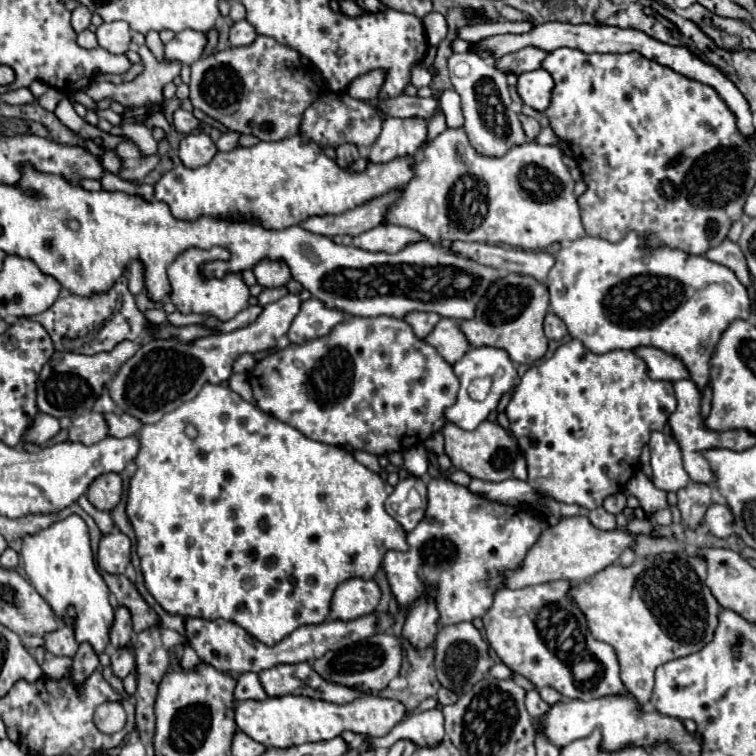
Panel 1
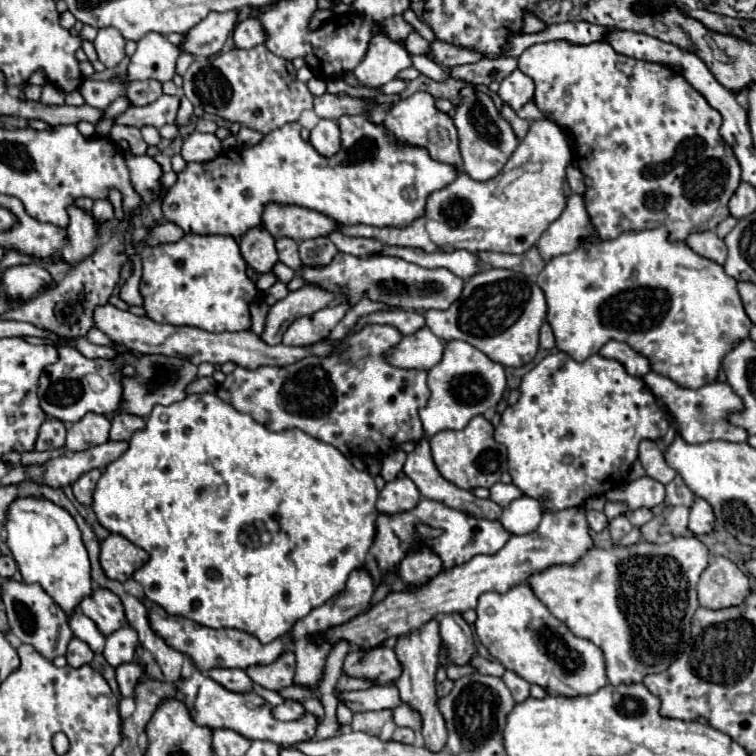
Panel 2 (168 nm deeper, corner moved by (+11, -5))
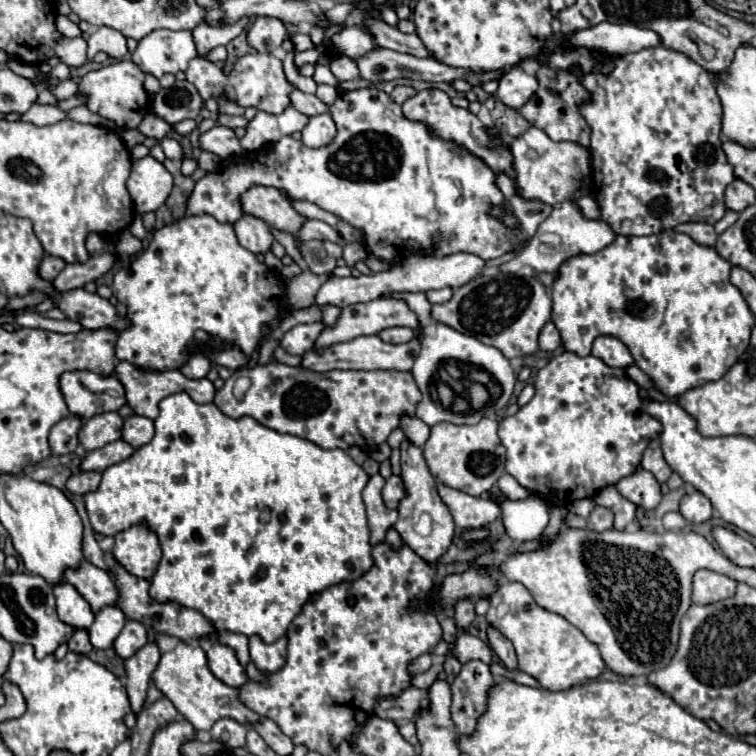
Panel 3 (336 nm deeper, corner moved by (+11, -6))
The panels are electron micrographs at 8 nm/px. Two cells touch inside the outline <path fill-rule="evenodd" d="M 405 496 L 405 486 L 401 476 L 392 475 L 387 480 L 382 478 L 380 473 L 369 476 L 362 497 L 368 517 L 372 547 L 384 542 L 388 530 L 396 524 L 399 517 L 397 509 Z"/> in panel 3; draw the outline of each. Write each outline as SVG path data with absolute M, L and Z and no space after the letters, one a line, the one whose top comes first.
M375 473L369 476L368 484L362 491L372 547L385 541L386 533L394 527L399 517L397 509L384 505L381 495L384 485L385 478L382 478L380 473Z
M392 475L385 480L381 495L384 505L390 509L398 509L401 500L406 496L404 482L401 476Z

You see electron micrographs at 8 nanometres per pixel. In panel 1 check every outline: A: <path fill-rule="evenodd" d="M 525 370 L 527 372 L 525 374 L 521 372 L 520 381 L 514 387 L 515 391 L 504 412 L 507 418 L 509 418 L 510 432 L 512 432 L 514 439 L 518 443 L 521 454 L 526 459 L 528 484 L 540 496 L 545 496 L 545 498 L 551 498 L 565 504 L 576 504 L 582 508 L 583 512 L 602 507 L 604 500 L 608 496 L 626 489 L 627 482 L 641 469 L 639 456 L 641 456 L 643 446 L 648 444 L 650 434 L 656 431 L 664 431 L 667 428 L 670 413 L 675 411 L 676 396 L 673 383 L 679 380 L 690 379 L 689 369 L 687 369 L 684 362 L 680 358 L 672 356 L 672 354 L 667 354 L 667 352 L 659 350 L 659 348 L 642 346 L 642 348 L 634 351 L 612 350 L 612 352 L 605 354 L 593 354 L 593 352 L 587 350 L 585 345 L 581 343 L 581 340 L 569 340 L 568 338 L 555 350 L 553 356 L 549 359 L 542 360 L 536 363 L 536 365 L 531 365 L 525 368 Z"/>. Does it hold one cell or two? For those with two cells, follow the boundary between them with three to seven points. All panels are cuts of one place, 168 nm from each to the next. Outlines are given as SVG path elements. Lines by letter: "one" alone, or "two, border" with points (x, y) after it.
A: two, border (633, 351), (646, 364), (647, 371), (652, 378), (672, 383)

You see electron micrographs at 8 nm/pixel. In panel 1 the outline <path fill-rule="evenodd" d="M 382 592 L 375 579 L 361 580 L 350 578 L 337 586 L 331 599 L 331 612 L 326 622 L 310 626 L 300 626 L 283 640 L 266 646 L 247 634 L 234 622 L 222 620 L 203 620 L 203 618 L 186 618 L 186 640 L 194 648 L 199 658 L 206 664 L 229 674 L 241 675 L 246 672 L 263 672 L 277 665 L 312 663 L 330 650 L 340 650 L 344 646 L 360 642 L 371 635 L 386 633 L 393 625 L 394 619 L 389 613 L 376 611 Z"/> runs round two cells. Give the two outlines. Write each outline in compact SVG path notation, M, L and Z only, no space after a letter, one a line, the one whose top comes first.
M350 578L337 586L331 599L330 621L349 622L376 612L382 592L375 579Z
M373 612L371 614L357 617L356 620L349 622L330 621L310 626L300 626L291 634L285 636L283 640L266 646L255 640L247 634L243 628L240 628L234 622L222 620L203 620L203 618L186 618L186 640L194 648L199 658L206 664L229 674L241 675L246 672L263 672L268 668L277 665L297 664L300 662L312 663L321 658L323 654L330 650L340 650L344 646L350 646L352 643L360 642L371 635L386 633L393 625L394 619L389 613Z

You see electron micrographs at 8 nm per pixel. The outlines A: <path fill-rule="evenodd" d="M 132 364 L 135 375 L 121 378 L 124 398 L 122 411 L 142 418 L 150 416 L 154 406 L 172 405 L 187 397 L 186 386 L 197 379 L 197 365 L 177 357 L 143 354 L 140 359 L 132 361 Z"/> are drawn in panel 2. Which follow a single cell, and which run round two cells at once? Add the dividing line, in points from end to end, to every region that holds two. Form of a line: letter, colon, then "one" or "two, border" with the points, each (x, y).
A: one

